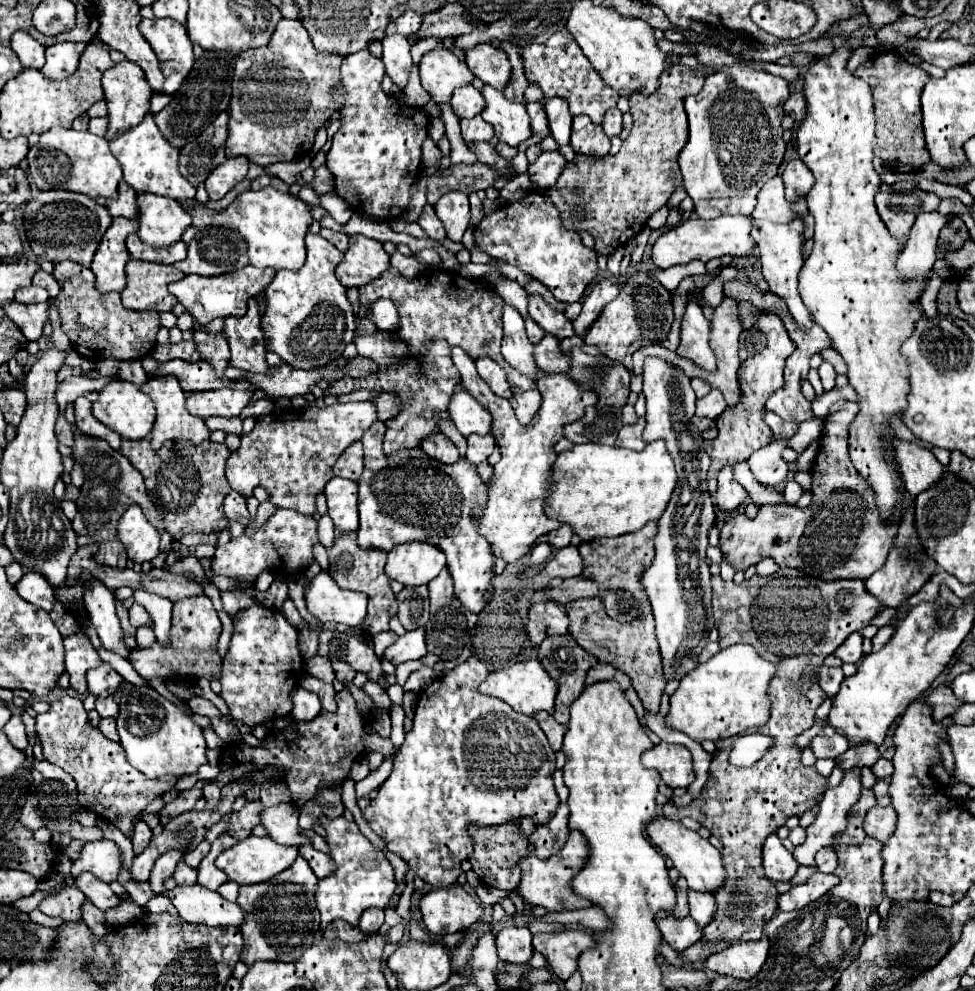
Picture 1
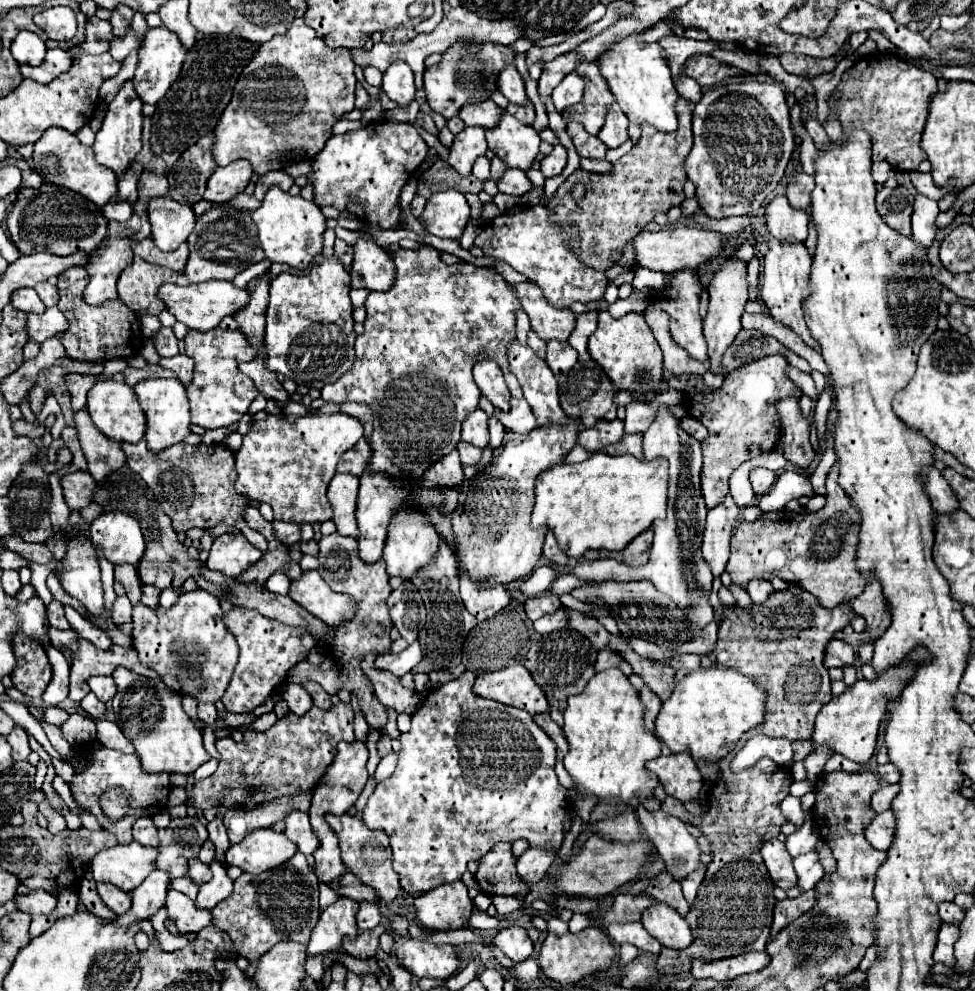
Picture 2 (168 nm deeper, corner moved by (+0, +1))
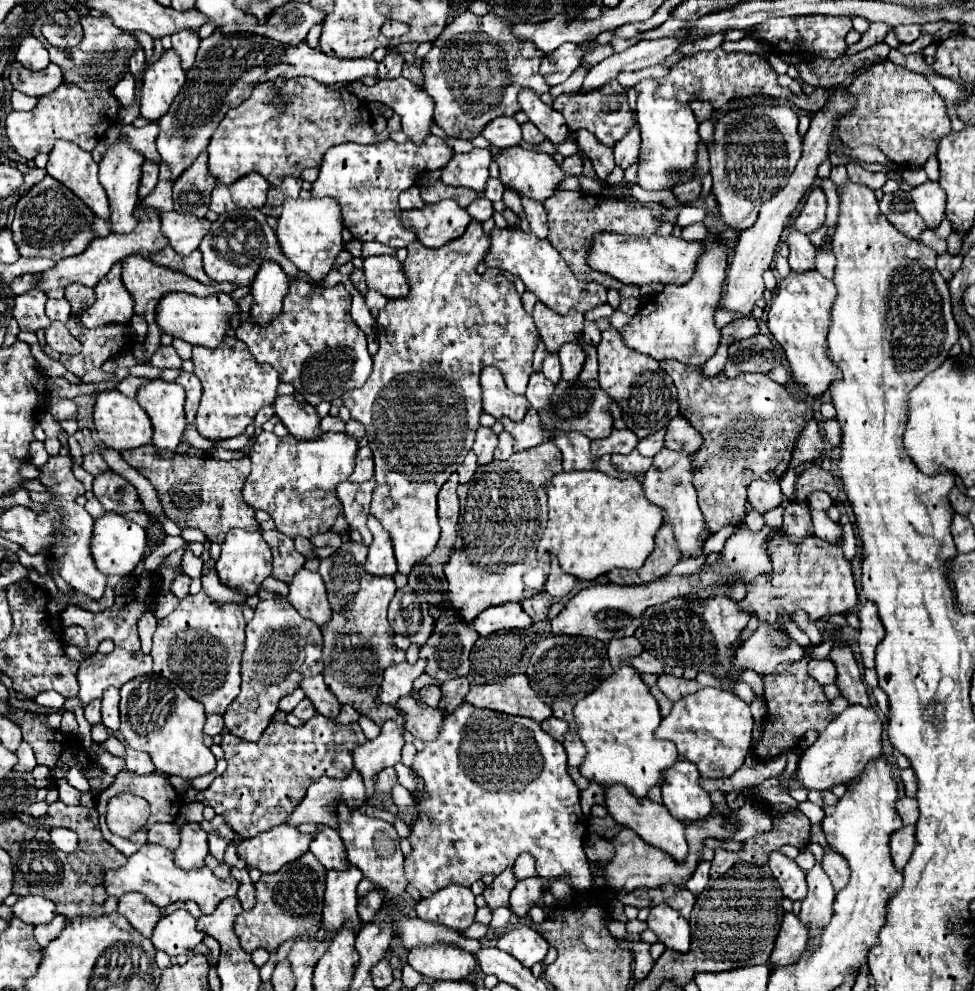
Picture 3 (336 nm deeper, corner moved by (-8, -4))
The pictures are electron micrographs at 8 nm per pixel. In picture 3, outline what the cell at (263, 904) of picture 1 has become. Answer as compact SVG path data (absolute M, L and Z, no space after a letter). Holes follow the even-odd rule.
M306 852L302 858L282 866L282 870L274 874L262 874L256 882L256 906L236 918L236 934L244 952L252 954L260 946L270 952L290 938L314 938L322 926L320 910L324 908L324 882L326 870L312 852Z

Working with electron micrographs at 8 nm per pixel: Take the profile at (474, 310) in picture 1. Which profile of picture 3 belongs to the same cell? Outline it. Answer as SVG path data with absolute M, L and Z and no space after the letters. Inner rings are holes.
M472 220L464 232L464 236L448 242L446 246L438 248L438 250L428 250L426 246L420 246L420 242L412 242L408 246L408 258L404 262L404 272L410 280L410 294L402 300L388 300L386 308L380 310L380 316L376 320L376 334L378 334L378 344L380 350L374 356L374 368L372 374L368 378L368 382L362 388L356 390L348 390L348 394L344 394L344 406L350 410L352 420L364 424L366 428L366 438L368 438L368 446L372 450L374 456L374 466L376 466L376 492L372 498L372 516L376 520L380 520L384 524L384 528L390 532L392 542L394 542L394 552L396 552L396 560L398 560L398 572L408 574L412 570L412 566L416 562L420 562L422 558L426 558L438 542L440 536L440 526L438 526L438 514L436 514L436 494L440 492L442 484L448 480L448 476L452 472L456 472L456 468L460 466L460 462L464 460L464 456L472 450L472 442L474 442L474 434L480 426L480 414L482 414L482 402L480 402L480 370L482 366L496 366L498 370L502 370L506 385L512 392L516 394L524 394L526 392L526 384L528 378L532 374L532 354L534 348L538 344L538 334L536 334L536 326L532 322L532 316L528 316L522 308L520 302L520 294L516 292L514 284L506 280L506 276L494 276L494 278L482 278L476 274L476 266L478 262L484 260L486 252L490 248L490 234L486 234L482 230L482 222Z

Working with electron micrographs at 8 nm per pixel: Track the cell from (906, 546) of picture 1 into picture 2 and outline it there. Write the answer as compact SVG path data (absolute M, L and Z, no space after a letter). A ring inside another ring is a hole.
M874 579L862 595L852 599L852 607L866 619L866 631L872 633L872 639L878 639L890 627L890 609L878 579Z

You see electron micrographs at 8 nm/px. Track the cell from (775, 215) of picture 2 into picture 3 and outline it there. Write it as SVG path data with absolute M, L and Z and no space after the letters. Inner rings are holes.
M792 230L788 234L788 240L786 244L790 246L790 256L788 256L788 262L790 262L790 268L792 272L796 274L802 274L802 272L808 272L808 270L814 270L816 264L816 246L808 240L806 234L800 234L798 230Z

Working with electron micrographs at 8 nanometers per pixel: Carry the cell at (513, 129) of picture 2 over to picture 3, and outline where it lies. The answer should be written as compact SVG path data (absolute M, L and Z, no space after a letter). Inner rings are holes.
M512 146L502 150L500 154L496 154L496 162L500 166L500 180L506 188L514 190L520 196L538 200L538 202L546 202L550 196L556 194L556 188L564 182L566 174L562 172L562 168L554 162L552 156L548 154L538 154L532 150L522 150L520 146Z

